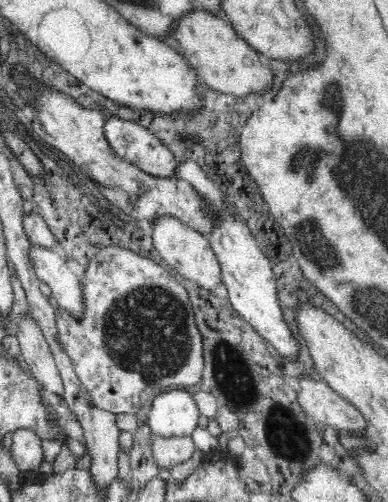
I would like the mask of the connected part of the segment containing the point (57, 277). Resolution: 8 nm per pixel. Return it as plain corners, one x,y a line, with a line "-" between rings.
32,245
29,256
39,282
51,287
55,301
73,319
81,319
86,312
86,305
77,274
71,272
67,262
57,252
45,246

